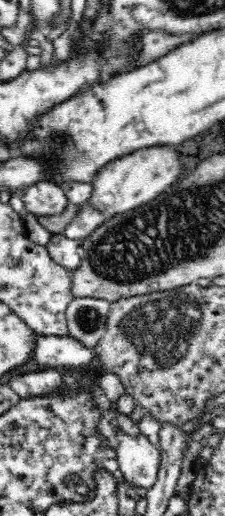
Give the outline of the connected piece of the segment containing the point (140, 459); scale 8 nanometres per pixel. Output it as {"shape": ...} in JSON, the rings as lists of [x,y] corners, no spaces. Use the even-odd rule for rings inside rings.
{"shape":[[[117,419],[109,422],[118,444],[117,461],[124,479],[137,488],[150,489],[158,478],[161,449],[148,441],[146,435],[128,435],[118,426]]]}

